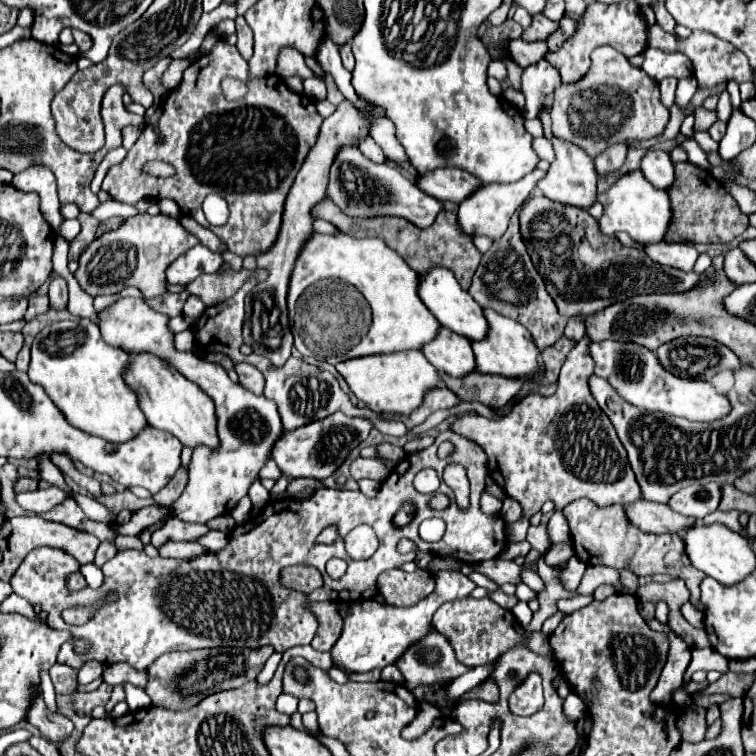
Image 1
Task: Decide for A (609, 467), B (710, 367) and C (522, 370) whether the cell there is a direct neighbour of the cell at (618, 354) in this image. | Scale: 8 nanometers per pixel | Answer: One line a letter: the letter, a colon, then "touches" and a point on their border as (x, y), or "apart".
A: touches (592, 358)
B: touches (676, 375)
C: apart

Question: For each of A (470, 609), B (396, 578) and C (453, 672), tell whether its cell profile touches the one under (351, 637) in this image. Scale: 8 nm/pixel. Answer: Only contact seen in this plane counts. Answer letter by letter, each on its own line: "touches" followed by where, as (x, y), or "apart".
A: touches (444, 603)
B: touches (414, 603)
C: touches (412, 645)

